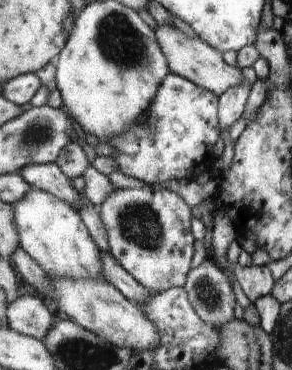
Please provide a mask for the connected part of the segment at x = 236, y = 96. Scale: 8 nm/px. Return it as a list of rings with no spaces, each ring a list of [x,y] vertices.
[[[244,82],[243,85],[233,87],[223,93],[218,106],[218,129],[220,134],[225,132],[242,117],[247,108],[248,98],[251,96],[252,85]]]

